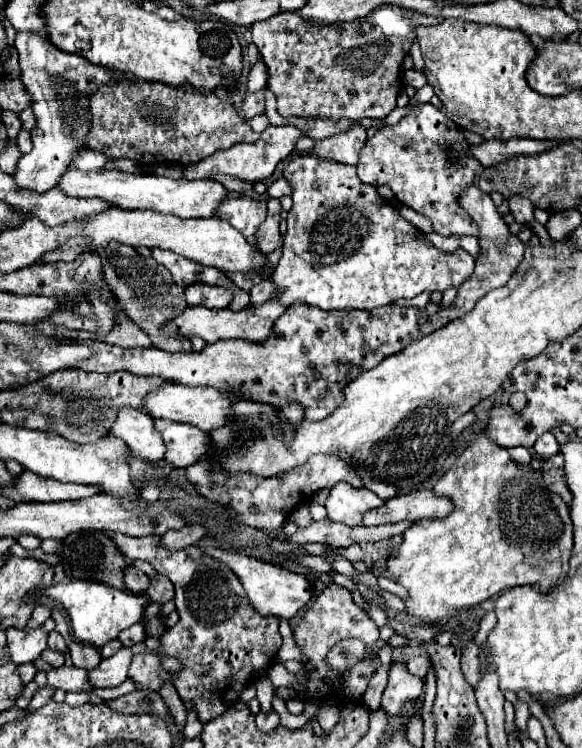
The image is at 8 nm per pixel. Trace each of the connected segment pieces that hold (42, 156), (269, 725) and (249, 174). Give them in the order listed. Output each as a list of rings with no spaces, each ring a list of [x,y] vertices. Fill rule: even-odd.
[[[18,32],[16,50],[20,54],[22,82],[32,94],[32,110],[36,116],[36,126],[32,130],[34,148],[18,162],[18,172],[14,180],[20,188],[30,188],[38,194],[54,188],[70,166],[70,160],[76,150],[84,148],[82,138],[90,130],[90,92],[96,92],[98,86],[120,80],[122,76],[90,64],[86,58],[62,52],[56,48],[46,32]]]
[[[272,710],[270,714],[266,714],[266,712],[258,712],[258,714],[256,714],[256,726],[258,726],[260,732],[270,732],[270,730],[274,730],[278,724],[280,724],[280,716],[278,716],[274,710]]]
[[[268,126],[260,138],[254,144],[234,144],[232,148],[226,150],[218,150],[212,156],[204,158],[198,164],[190,164],[184,168],[184,178],[186,180],[194,180],[194,178],[210,178],[214,174],[228,174],[228,176],[238,176],[242,180],[248,182],[258,182],[258,180],[266,180],[272,176],[276,164],[284,158],[288,158],[294,148],[296,142],[306,136],[304,130],[296,128],[296,126]]]

